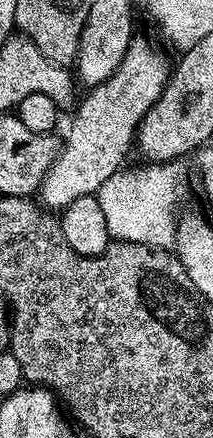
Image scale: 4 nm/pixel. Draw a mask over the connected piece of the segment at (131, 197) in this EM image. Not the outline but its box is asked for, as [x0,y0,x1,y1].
[97,163,179,250]

